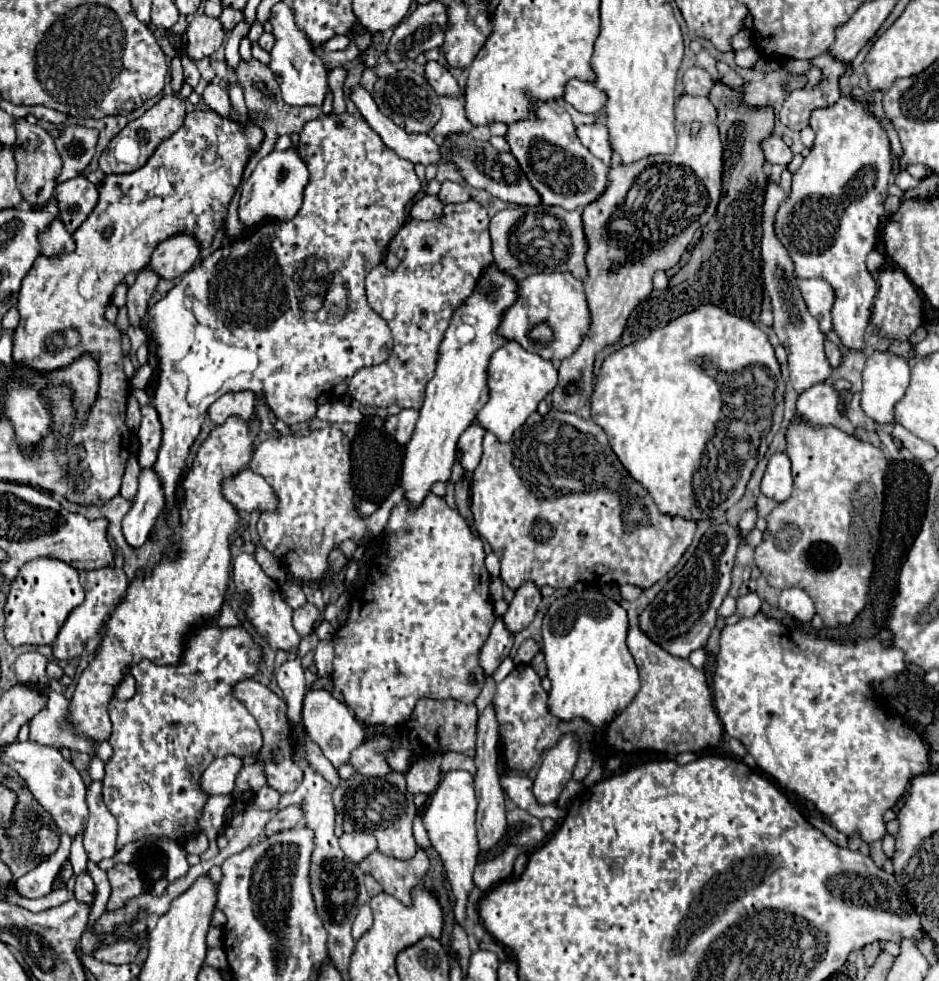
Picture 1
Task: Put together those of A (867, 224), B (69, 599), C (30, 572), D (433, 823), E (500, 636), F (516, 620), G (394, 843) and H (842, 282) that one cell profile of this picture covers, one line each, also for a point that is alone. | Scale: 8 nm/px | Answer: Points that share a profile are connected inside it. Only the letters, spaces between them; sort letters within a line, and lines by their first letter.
A H
B C
D
E
F
G

